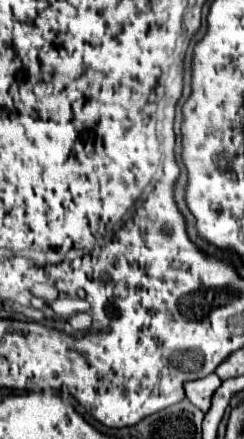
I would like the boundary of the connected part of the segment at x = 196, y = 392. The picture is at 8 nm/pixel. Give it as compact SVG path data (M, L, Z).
M209 374L201 380L193 380L193 382L187 382L185 384L185 392L187 392L187 398L201 410L201 412L207 412L209 406L211 406L211 398L215 394L215 390L221 386L221 378L217 374Z

